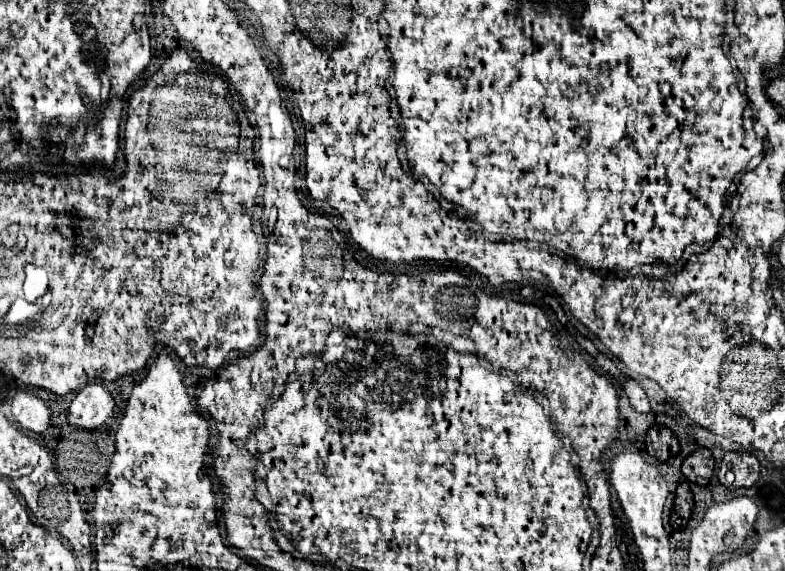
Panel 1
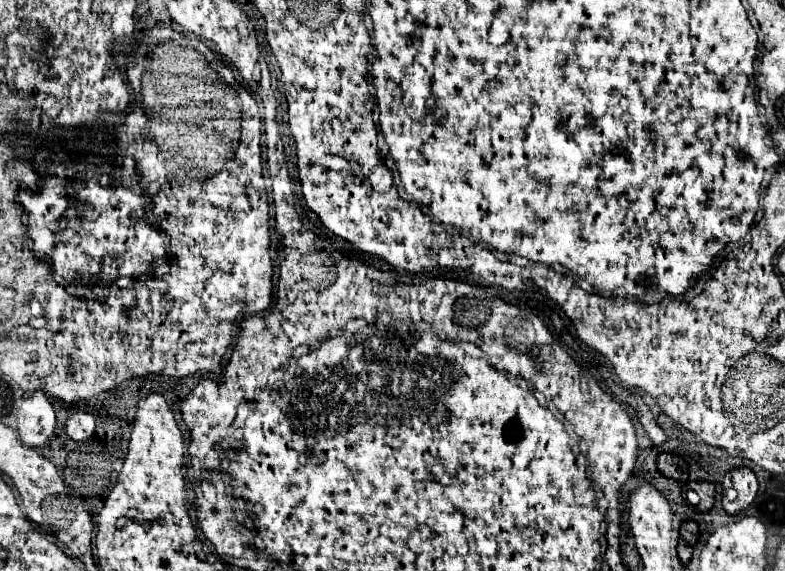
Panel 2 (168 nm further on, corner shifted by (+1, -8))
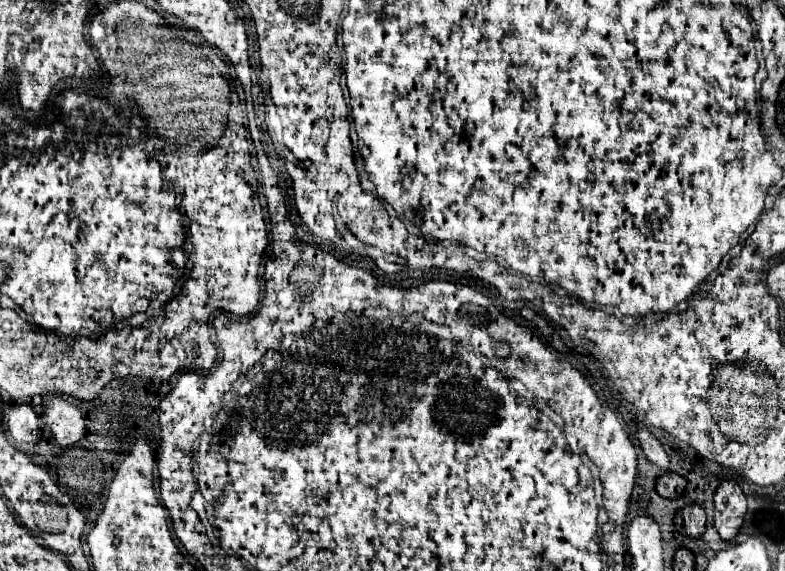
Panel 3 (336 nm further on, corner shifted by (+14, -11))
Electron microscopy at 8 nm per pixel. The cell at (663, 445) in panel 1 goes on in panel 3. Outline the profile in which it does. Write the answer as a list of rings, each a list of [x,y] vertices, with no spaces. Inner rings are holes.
[[[662,474],[656,482],[656,490],[662,498],[678,498],[686,488],[686,480],[678,474]]]

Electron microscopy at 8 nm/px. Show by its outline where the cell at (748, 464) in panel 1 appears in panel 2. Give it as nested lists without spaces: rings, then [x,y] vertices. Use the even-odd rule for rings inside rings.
[[[747,467],[733,469],[729,475],[731,475],[731,485],[737,491],[737,499],[735,501],[723,499],[723,509],[729,515],[739,515],[743,509],[747,509],[753,503],[759,485],[757,485],[755,473],[751,469],[747,469]]]

